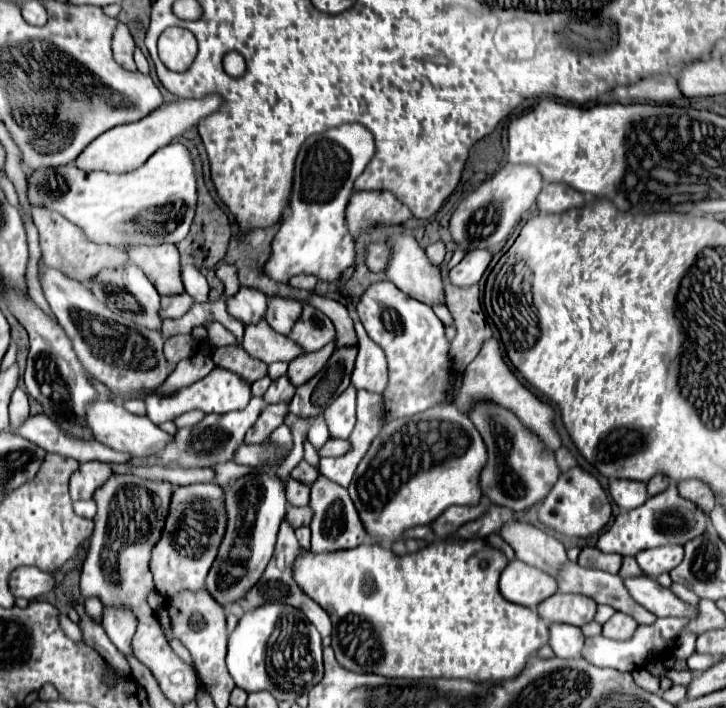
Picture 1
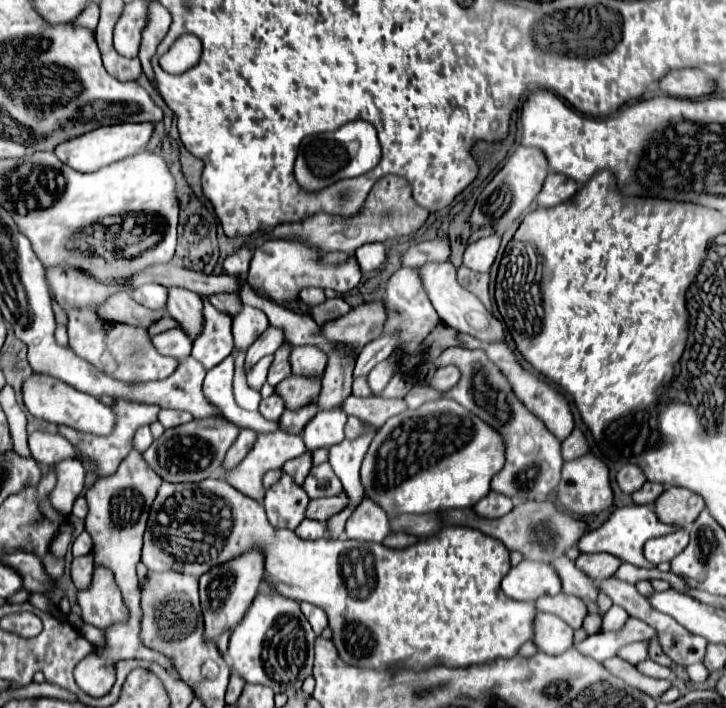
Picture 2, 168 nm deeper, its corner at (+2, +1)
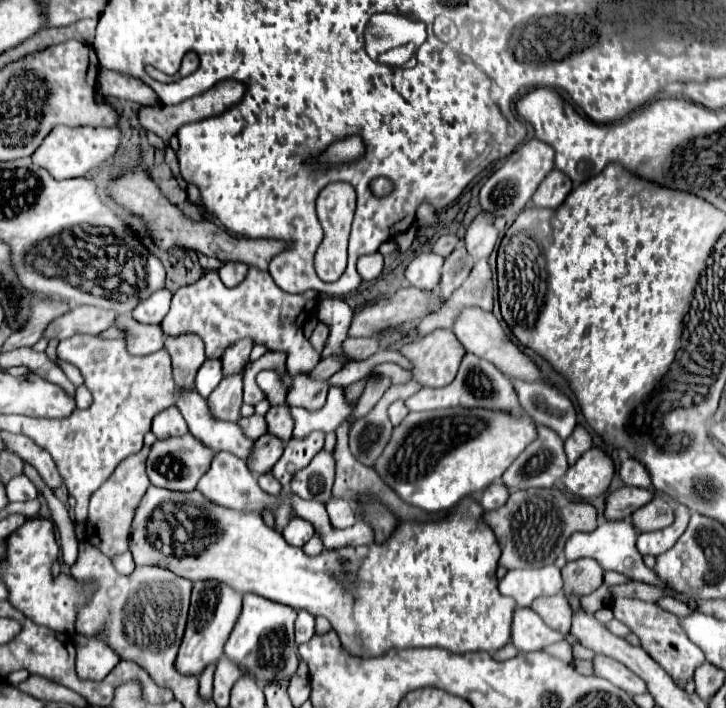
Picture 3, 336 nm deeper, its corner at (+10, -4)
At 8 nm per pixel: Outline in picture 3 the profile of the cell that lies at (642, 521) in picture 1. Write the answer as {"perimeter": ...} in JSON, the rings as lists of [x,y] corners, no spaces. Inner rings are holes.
{"perimeter":[[[622,519],[622,521],[602,521],[592,533],[574,533],[574,535],[566,541],[566,559],[568,559],[568,561],[576,561],[576,559],[582,559],[582,557],[596,559],[606,571],[618,571],[618,573],[628,575],[630,579],[636,579],[636,581],[648,583],[648,585],[652,585],[652,587],[664,589],[666,595],[674,597],[676,601],[682,601],[682,603],[688,605],[690,609],[696,609],[696,607],[698,607],[698,601],[696,601],[694,597],[682,595],[680,591],[674,591],[674,587],[670,587],[668,583],[664,583],[662,579],[658,579],[658,575],[644,565],[642,555],[640,555],[638,549],[636,549],[636,539],[638,539],[638,531],[636,531],[636,527],[632,525],[630,519]]]}

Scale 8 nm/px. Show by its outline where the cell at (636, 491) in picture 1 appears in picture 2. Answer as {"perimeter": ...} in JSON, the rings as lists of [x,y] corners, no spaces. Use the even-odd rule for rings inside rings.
{"perimeter":[[[624,464],[620,468],[616,480],[618,480],[618,486],[620,486],[622,492],[632,494],[634,490],[642,488],[642,484],[646,482],[646,476],[644,476],[644,472],[636,464]]]}

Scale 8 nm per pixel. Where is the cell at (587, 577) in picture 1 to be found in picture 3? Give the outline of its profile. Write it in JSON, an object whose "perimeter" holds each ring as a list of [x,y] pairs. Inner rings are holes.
{"perimeter":[[[614,599],[610,609],[614,611],[616,619],[620,619],[622,623],[626,623],[632,633],[636,633],[640,637],[642,649],[664,667],[664,671],[674,679],[674,681],[690,681],[694,675],[694,669],[698,665],[704,663],[704,653],[698,645],[694,645],[686,633],[680,629],[678,625],[678,617],[660,609],[654,603],[646,603],[646,601],[638,601],[638,599]]]}

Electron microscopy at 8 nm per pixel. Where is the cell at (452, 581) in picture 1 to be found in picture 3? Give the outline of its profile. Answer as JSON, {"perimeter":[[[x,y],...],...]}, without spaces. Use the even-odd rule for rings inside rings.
{"perimeter":[[[150,485],[132,521],[130,551],[136,565],[166,567],[190,581],[218,579],[232,585],[240,593],[256,593],[294,609],[306,609],[314,617],[326,617],[332,629],[338,633],[342,647],[350,655],[362,659],[380,657],[388,649],[414,647],[440,647],[450,653],[492,653],[510,641],[516,603],[514,599],[502,597],[498,593],[496,567],[500,559],[500,547],[492,529],[482,523],[482,507],[474,499],[464,499],[458,507],[454,507],[454,513],[448,519],[438,523],[400,523],[384,545],[372,543],[364,547],[326,549],[320,555],[310,557],[302,549],[288,545],[282,533],[268,527],[258,511],[234,511],[210,503],[200,495],[198,489],[178,493]],[[162,503],[194,503],[194,507],[202,507],[202,511],[206,511],[206,515],[218,523],[218,539],[214,539],[214,543],[210,543],[202,555],[184,555],[184,559],[178,559],[178,555],[162,555],[162,551],[158,551],[158,547],[146,539],[146,519],[150,519],[150,511]]]}

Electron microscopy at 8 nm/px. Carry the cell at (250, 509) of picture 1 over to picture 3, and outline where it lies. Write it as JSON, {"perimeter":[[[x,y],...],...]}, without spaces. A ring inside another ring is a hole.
{"perimeter":[[[216,579],[196,581],[192,587],[192,601],[190,601],[186,633],[184,633],[178,659],[176,659],[178,671],[184,675],[200,675],[200,671],[206,665],[216,663],[222,657],[222,647],[226,639],[230,637],[240,611],[242,611],[242,593],[234,591],[234,587],[226,583],[218,583]]]}

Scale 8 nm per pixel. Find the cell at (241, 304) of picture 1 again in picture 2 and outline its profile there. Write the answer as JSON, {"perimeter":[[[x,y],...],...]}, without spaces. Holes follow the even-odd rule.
{"perimeter":[[[242,306],[242,312],[232,320],[234,348],[246,352],[266,328],[268,328],[268,318],[262,310],[252,306]]]}

